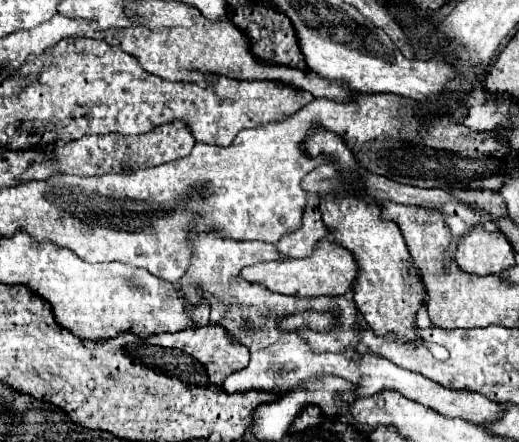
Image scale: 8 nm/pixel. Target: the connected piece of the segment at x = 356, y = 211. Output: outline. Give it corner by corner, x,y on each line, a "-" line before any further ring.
328,195
320,203
320,213
334,235
334,241
346,247
358,263
358,279
354,283
354,303
364,315
366,325
378,333
394,333
398,341
414,343
416,313
426,303
426,287
418,279
418,269
408,253
406,241
396,223
382,221
380,205
356,195

